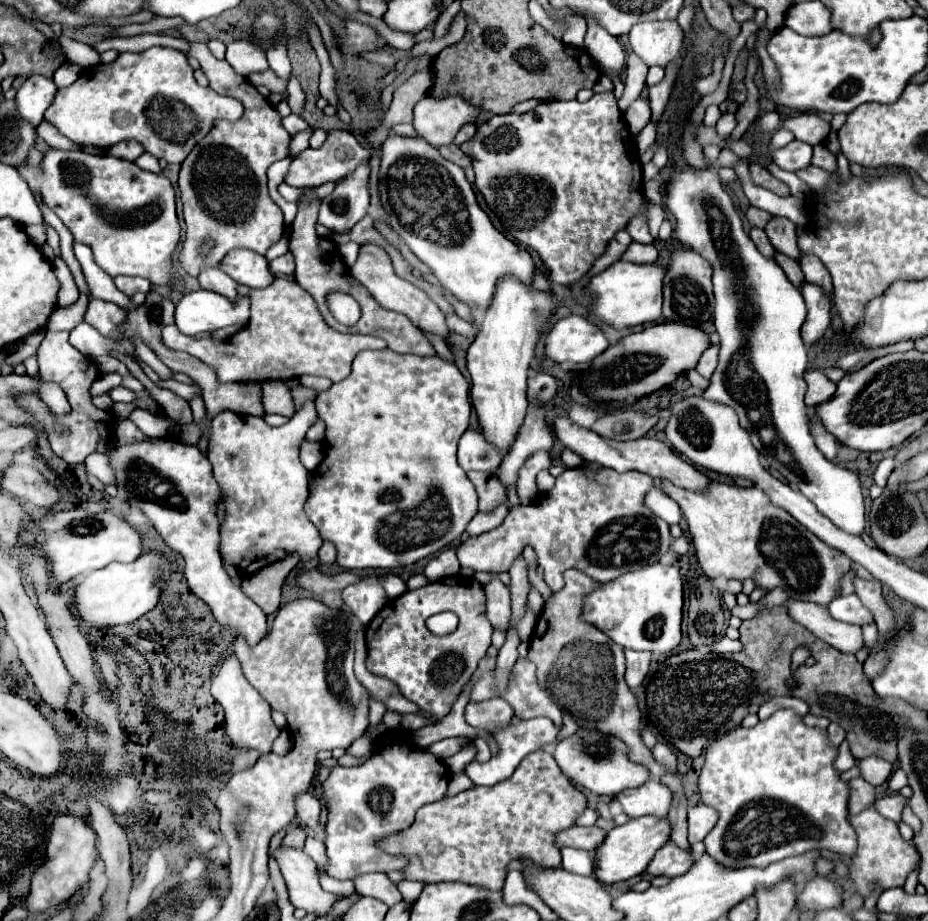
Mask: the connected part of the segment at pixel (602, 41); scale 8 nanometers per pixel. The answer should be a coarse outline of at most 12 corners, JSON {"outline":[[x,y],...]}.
{"outline":[[588,20],[584,46],[606,74],[620,76],[626,52]]}

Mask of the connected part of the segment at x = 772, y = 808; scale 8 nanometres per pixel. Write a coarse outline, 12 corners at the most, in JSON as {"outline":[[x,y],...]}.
{"outline":[[778,710],[706,748],[706,854],[852,856],[826,730]]}

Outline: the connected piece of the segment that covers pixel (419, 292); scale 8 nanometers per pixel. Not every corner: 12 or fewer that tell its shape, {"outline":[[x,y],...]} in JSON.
{"outline":[[364,244],[352,266],[374,300],[418,328],[448,336],[444,314],[396,276],[388,254]]}

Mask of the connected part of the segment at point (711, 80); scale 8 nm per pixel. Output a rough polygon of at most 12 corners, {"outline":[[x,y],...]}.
{"outline":[[725,56],[713,61],[713,72],[694,82],[705,96],[714,92],[722,78]]}

